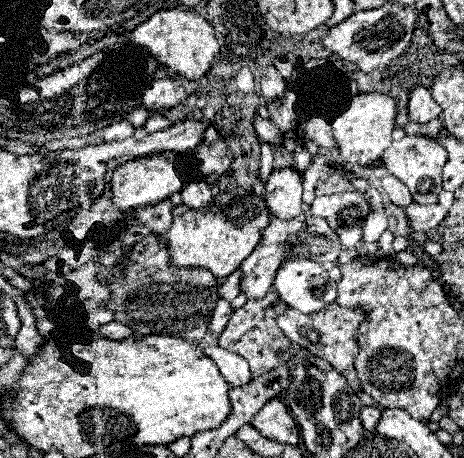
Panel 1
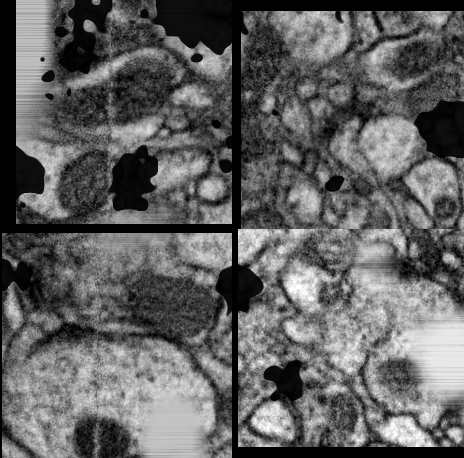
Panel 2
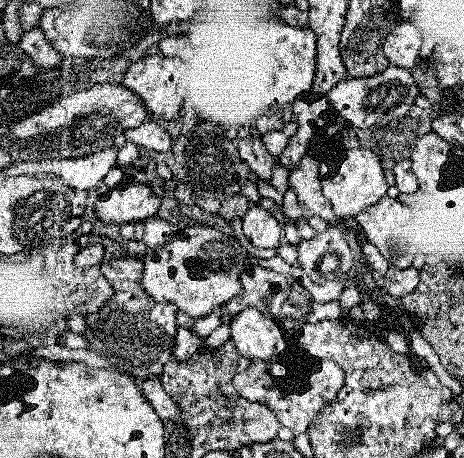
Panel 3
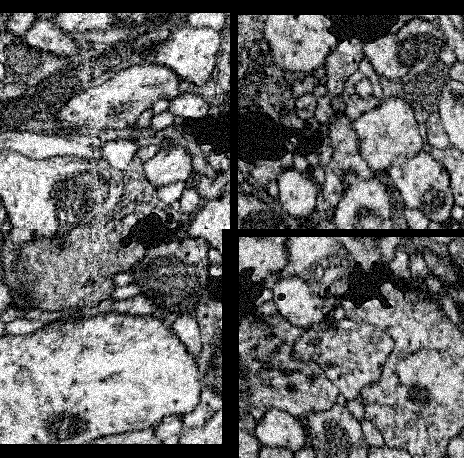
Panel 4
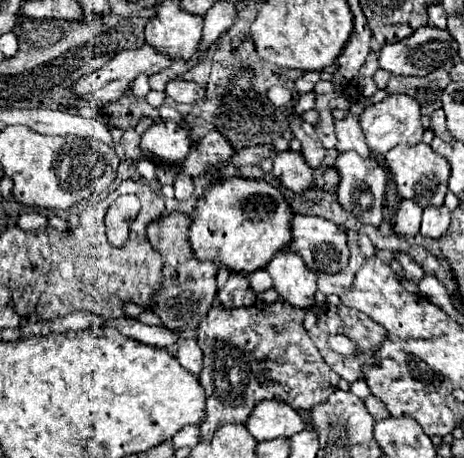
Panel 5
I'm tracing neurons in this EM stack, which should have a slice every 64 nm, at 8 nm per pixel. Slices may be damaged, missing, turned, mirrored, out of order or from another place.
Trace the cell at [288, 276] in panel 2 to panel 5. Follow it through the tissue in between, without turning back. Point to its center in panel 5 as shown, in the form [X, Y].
[293, 281]

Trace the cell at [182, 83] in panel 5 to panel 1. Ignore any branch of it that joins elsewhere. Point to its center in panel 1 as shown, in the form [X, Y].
[161, 93]

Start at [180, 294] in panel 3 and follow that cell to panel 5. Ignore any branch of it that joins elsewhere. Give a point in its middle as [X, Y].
[245, 223]

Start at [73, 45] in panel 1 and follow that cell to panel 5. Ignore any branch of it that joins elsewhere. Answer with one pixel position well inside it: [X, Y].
[60, 4]

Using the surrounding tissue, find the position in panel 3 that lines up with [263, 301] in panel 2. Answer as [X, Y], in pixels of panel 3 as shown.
[213, 354]

